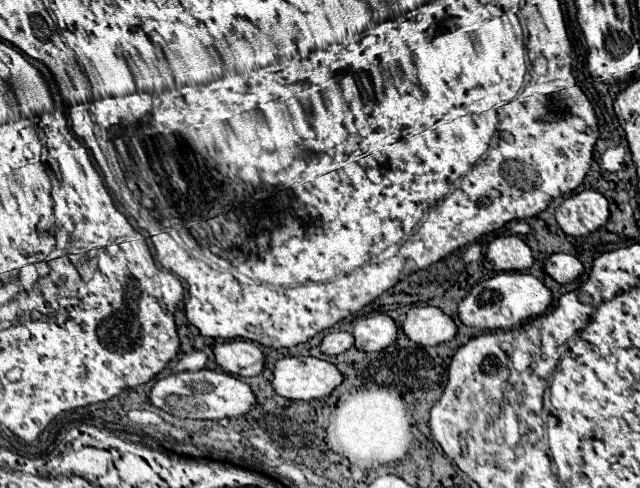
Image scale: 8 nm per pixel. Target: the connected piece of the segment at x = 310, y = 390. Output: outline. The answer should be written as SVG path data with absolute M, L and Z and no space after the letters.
M289 356L277 360L273 388L289 400L315 400L331 394L343 382L343 374L333 362L311 356Z

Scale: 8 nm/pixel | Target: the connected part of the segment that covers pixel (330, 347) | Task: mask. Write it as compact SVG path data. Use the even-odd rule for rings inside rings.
M343 330L329 332L321 342L321 352L329 354L329 356L335 356L335 354L341 354L341 352L349 350L353 346L353 342L355 342L355 338L349 332L343 332Z

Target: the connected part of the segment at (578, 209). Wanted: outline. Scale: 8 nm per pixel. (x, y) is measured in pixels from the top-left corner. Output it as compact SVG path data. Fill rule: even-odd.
M583 190L565 198L555 210L557 224L569 236L587 236L609 220L609 202L597 190Z

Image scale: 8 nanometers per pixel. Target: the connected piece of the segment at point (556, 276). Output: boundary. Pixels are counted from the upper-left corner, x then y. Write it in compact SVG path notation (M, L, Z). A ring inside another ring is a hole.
M553 254L545 262L545 272L559 284L573 282L583 272L583 262L571 254Z

